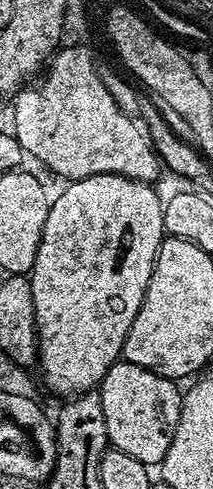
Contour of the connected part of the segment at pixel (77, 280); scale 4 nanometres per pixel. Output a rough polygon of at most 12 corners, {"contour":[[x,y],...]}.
{"contour":[[117,174],[51,202],[31,271],[38,369],[94,391],[165,237]]}

